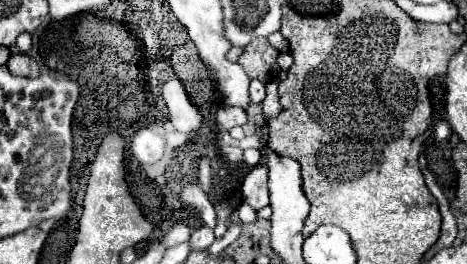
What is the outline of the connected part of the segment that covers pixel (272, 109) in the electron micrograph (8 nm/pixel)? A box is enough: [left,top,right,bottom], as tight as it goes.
[262,80,280,118]

